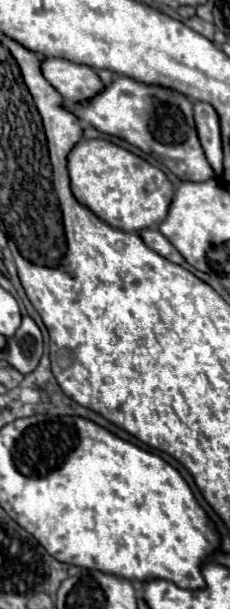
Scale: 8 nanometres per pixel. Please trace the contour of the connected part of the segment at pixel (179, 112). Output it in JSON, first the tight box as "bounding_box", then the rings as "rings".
{"bounding_box":[63,77,213,181],"rings":[[[115,77],[111,85],[105,85],[95,97],[83,103],[63,103],[63,109],[71,111],[79,121],[87,121],[97,131],[115,135],[143,153],[149,153],[161,161],[169,171],[185,181],[207,181],[213,177],[211,165],[199,147],[199,137],[193,121],[193,103],[179,91],[147,85],[131,77]]]}

